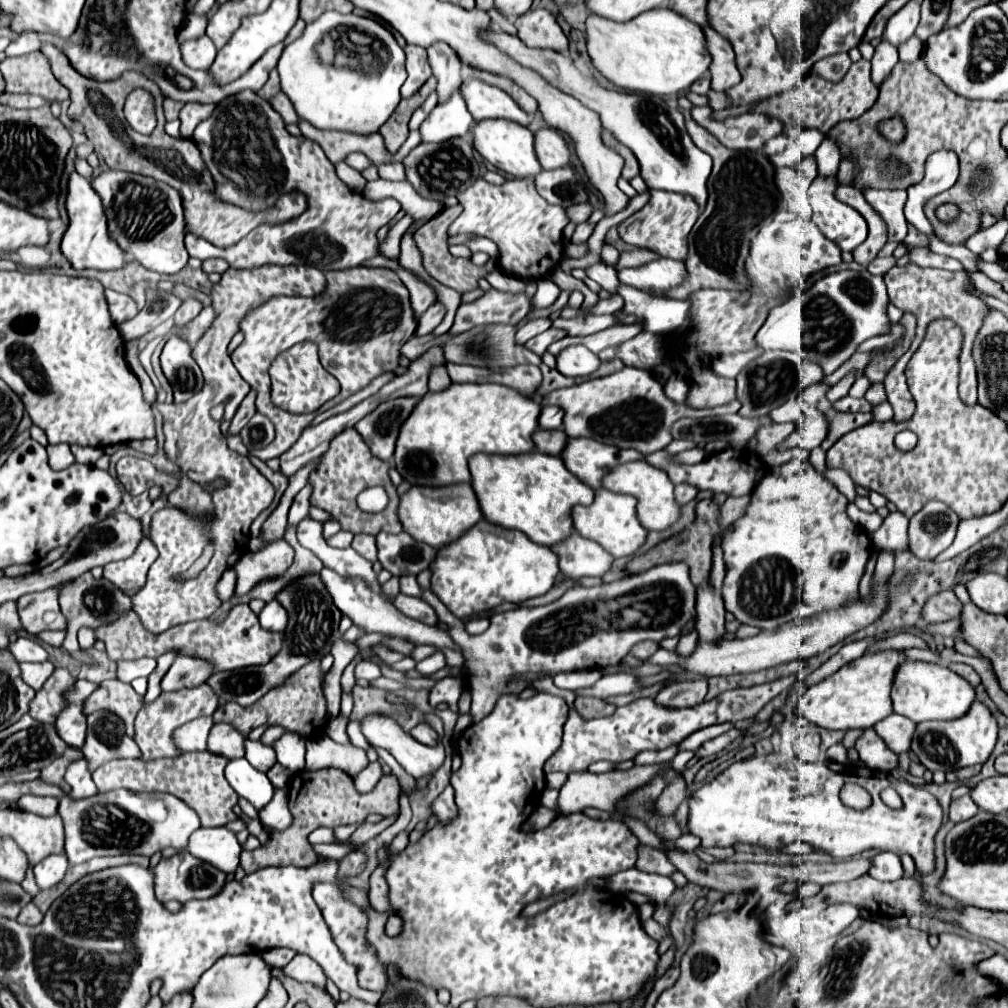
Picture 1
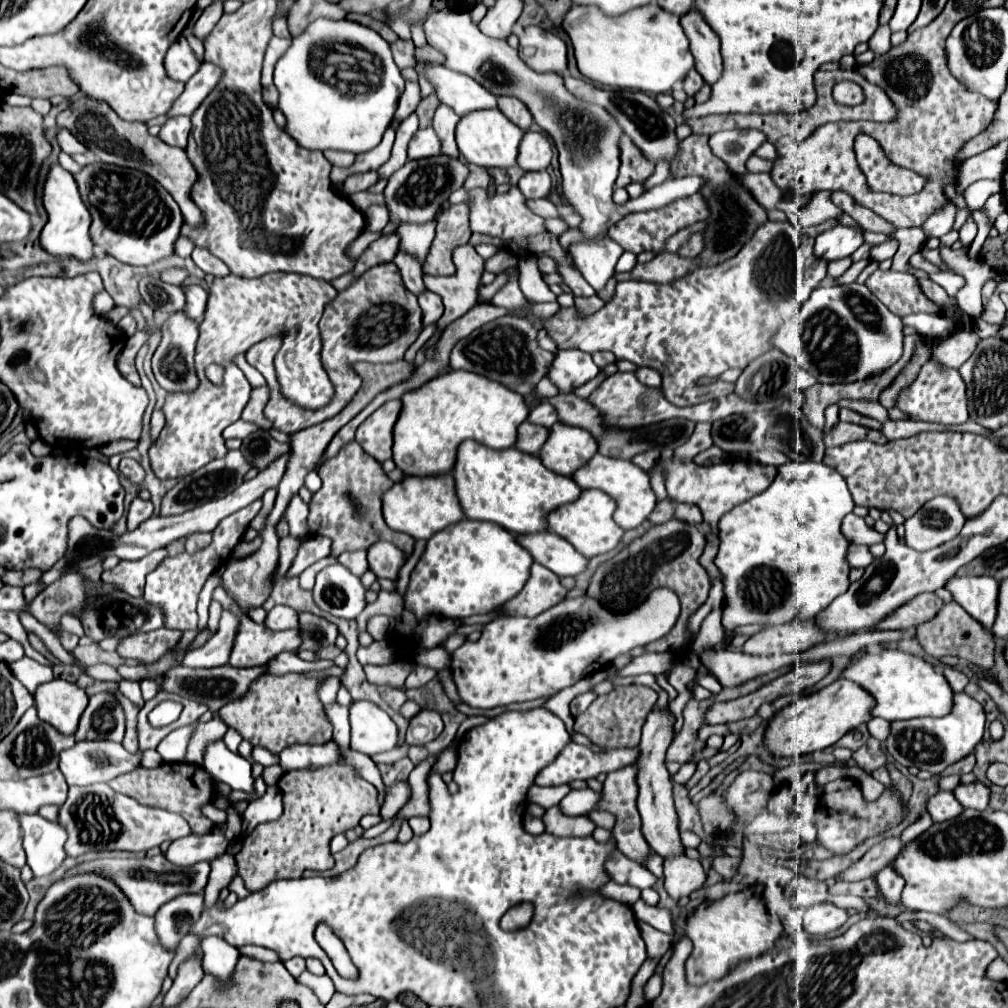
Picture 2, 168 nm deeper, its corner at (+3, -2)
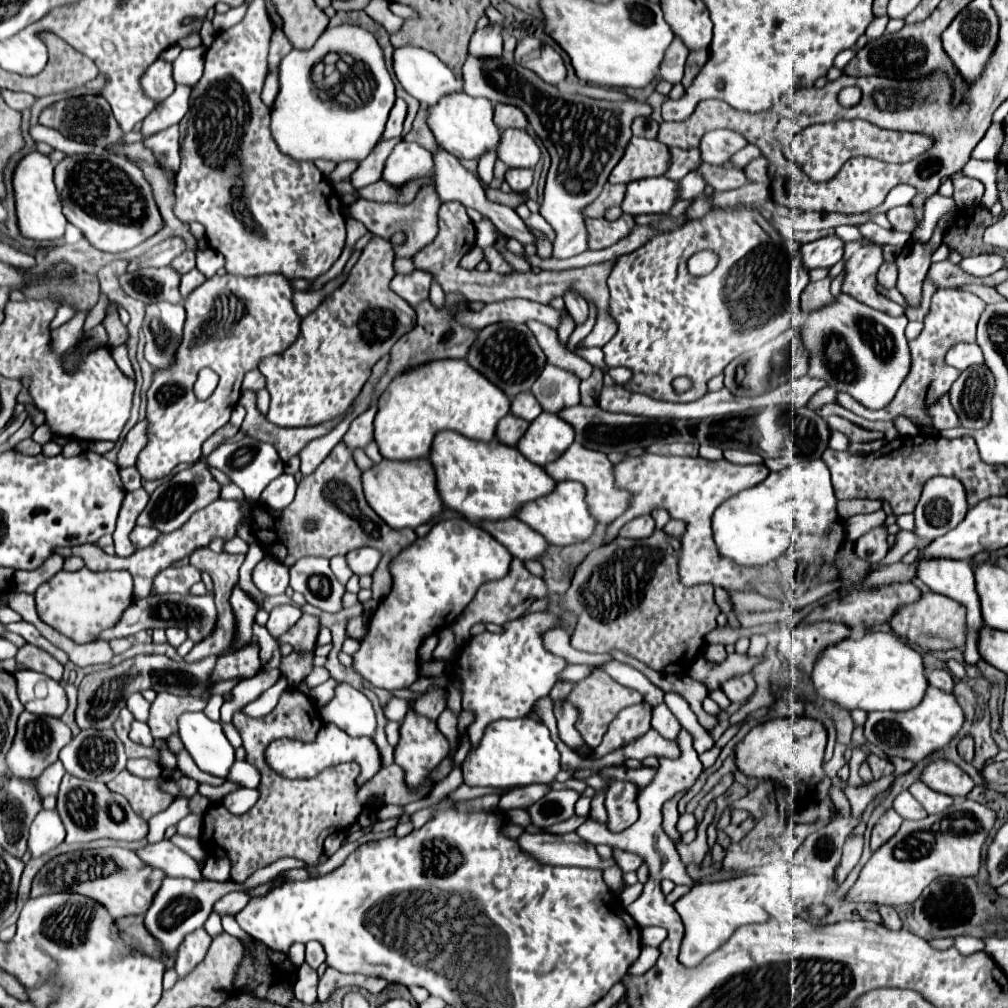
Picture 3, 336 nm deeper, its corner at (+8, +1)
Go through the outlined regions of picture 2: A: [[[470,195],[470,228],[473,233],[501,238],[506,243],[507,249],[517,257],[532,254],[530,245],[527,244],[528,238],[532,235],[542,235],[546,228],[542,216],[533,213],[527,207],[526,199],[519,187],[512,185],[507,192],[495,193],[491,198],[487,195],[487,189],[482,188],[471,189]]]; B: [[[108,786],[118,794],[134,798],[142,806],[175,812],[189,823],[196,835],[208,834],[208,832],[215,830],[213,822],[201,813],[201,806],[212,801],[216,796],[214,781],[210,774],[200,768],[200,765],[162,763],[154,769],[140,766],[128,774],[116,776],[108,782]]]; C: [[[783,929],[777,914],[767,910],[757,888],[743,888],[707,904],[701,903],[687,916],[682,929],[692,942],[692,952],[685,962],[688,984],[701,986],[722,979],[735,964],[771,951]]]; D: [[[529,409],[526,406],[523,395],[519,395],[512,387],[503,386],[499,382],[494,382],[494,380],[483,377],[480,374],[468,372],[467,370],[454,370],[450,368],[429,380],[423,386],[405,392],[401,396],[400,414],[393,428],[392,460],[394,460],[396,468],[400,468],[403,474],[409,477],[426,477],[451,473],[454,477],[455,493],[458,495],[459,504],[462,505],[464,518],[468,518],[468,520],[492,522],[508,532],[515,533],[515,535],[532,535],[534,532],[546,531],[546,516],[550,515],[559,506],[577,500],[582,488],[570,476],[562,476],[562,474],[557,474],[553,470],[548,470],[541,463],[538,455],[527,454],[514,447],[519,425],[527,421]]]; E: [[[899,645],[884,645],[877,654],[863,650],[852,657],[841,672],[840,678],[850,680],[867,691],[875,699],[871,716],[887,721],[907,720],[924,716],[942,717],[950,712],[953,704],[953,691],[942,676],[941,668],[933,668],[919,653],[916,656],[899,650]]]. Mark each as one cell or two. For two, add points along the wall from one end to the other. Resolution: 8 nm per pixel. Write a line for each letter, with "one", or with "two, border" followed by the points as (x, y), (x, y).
A: one
B: one
C: one
D: two, border (513, 447), (495, 449), (479, 441), (465, 439), (457, 447), (451, 472)
E: one

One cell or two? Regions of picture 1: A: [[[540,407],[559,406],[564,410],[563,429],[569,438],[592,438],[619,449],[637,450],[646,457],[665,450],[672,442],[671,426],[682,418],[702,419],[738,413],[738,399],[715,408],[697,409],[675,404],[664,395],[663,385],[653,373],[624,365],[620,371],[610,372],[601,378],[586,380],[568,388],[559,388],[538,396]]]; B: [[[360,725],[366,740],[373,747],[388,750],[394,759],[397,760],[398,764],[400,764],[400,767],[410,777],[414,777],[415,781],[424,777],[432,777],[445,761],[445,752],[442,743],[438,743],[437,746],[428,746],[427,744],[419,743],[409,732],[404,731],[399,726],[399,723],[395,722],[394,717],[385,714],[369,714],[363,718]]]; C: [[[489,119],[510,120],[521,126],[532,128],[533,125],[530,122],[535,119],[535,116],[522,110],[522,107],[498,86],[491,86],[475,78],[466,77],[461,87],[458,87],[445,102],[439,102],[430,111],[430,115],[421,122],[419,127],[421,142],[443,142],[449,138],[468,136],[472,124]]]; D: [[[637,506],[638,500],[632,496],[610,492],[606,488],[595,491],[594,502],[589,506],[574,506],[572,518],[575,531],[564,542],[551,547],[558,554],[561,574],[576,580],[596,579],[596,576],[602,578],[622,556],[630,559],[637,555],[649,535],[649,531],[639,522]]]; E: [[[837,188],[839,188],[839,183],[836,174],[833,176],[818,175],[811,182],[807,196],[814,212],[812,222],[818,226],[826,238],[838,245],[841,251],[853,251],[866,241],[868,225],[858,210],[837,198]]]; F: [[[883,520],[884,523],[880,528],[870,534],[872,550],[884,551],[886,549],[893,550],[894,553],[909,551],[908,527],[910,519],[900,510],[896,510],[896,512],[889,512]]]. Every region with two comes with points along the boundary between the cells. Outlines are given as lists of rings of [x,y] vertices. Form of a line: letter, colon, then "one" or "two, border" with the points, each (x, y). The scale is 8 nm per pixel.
A: one
B: one
C: two, border (461, 87), (460, 90), (465, 100), (466, 109), (474, 122)
D: two, border (575, 531), (583, 537), (596, 541), (617, 560)
E: one
F: one

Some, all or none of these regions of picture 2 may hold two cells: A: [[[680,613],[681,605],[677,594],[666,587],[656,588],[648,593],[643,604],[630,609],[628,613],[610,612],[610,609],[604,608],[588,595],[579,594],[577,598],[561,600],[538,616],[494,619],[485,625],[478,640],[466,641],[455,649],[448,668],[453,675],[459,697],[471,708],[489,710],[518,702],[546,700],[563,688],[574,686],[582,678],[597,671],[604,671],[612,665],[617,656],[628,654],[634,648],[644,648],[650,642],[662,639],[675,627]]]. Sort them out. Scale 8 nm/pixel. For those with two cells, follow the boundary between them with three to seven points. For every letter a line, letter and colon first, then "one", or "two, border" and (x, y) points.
A: one

